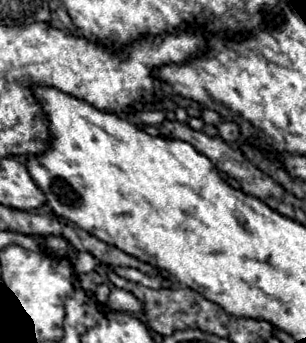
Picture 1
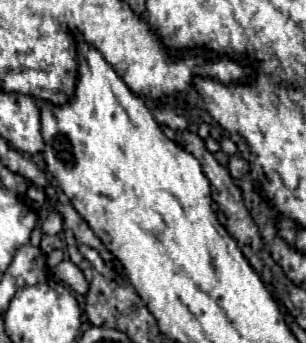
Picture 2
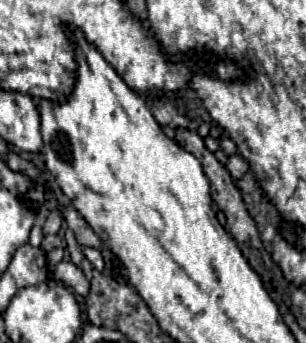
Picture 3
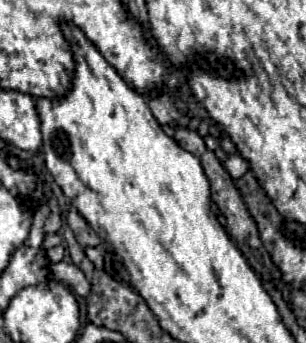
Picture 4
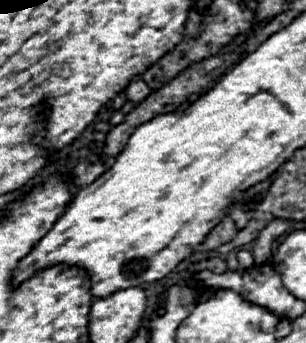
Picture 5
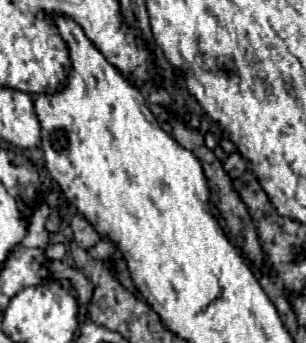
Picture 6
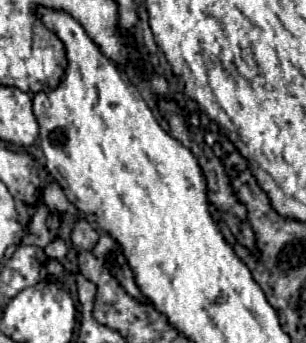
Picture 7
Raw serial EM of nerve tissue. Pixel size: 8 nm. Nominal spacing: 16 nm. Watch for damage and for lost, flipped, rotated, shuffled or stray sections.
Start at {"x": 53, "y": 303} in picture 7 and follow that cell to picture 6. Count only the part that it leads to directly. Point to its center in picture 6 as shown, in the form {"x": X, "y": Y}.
{"x": 44, "y": 318}

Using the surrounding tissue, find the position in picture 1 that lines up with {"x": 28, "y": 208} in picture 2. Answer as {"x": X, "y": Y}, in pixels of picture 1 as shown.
{"x": 56, "y": 258}

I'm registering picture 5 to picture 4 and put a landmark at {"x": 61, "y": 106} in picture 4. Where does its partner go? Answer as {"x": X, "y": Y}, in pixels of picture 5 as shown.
{"x": 99, "y": 271}

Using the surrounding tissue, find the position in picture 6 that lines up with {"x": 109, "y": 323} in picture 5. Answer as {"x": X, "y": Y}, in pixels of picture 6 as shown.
{"x": 8, "y": 110}

